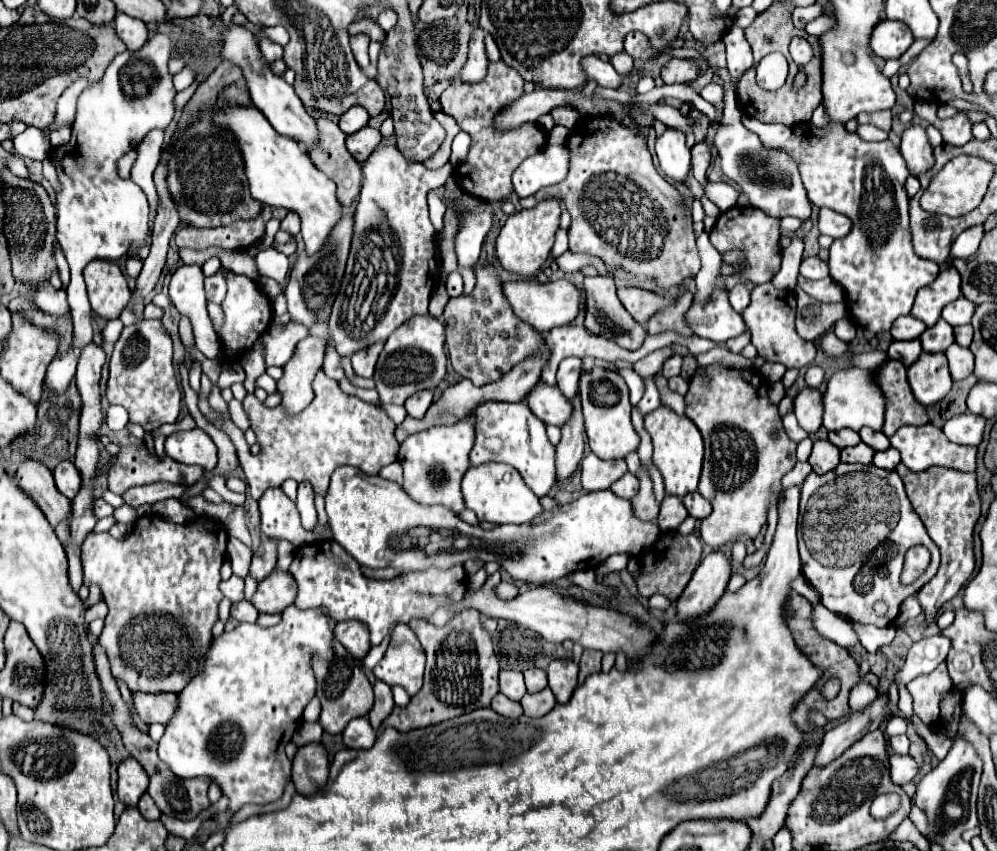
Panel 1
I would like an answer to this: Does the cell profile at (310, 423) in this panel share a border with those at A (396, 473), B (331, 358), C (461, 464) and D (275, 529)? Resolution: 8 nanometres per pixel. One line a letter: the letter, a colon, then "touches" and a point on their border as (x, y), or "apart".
A: touches (385, 466)
B: touches (327, 375)
C: touches (398, 451)
D: touches (268, 489)

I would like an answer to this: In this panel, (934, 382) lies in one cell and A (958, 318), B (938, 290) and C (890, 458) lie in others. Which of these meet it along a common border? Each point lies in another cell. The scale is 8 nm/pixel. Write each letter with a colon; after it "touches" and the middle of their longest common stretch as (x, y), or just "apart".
A: apart
B: apart
C: apart

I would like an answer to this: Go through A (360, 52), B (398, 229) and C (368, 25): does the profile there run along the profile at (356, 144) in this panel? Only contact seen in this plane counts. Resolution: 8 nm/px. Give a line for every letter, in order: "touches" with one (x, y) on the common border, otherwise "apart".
A: apart
B: touches (370, 152)
C: apart

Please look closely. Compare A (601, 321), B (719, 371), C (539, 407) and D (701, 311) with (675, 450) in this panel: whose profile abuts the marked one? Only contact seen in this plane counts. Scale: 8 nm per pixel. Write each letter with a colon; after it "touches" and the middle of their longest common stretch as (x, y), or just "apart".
A: apart
B: touches (703, 446)
C: apart
D: apart

